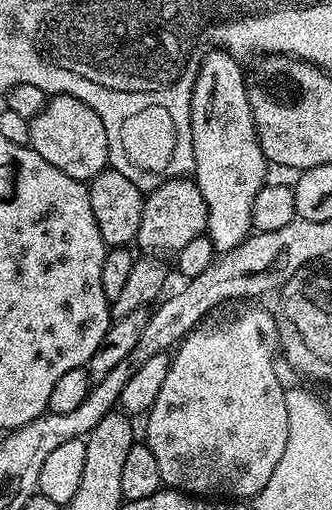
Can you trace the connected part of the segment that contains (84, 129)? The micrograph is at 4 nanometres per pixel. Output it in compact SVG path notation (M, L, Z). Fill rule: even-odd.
M54 95L48 104L30 120L30 141L32 147L54 169L62 169L66 177L74 177L81 181L90 181L98 173L109 166L108 142L106 141L106 125L102 125L102 117L90 109L78 97Z

